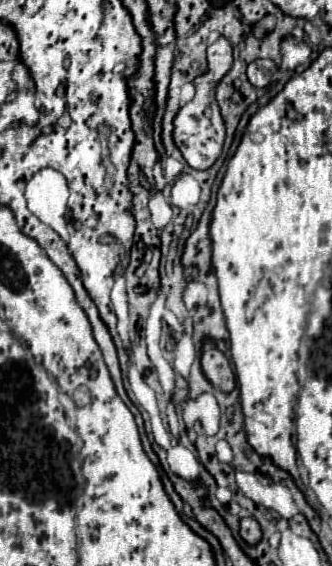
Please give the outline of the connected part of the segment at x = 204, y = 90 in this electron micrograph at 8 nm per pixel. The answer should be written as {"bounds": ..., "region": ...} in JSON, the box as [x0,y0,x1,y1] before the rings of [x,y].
{"bounds":[174,36,232,170],"region":[[[220,36],[208,48],[210,48],[210,58],[208,58],[210,70],[204,76],[194,80],[196,96],[186,106],[180,108],[180,112],[178,112],[176,120],[174,120],[176,146],[180,148],[184,160],[188,162],[188,166],[196,168],[196,170],[208,170],[218,160],[218,156],[222,152],[222,146],[224,146],[224,136],[226,136],[226,126],[222,124],[220,110],[218,110],[218,106],[214,106],[214,102],[216,102],[214,100],[214,88],[216,88],[216,82],[220,82],[220,78],[232,66],[232,46],[224,36]]]}

